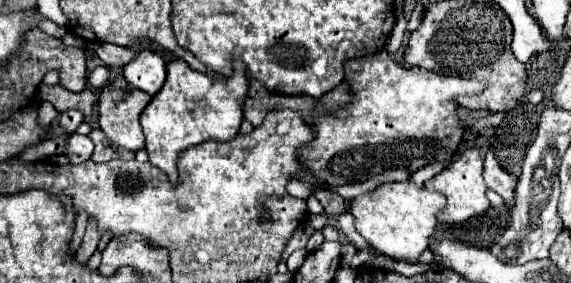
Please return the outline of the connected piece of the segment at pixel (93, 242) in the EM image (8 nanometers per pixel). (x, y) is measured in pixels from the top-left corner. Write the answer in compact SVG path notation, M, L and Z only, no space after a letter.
M89 219L86 232L81 246L76 251L75 259L79 263L86 263L92 254L96 251L100 235L97 231L97 224L95 219Z

